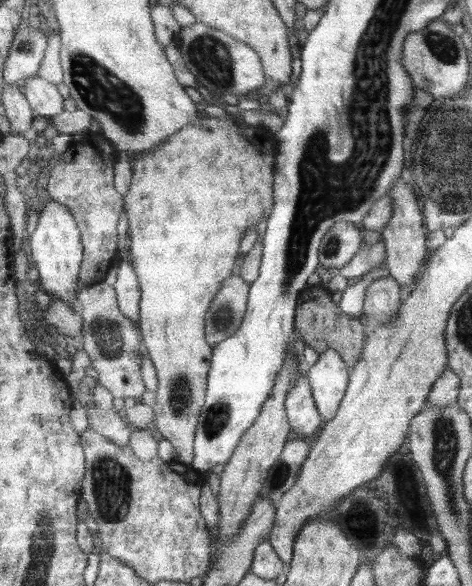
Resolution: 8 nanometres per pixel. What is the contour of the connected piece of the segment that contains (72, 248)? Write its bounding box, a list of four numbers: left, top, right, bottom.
[27,200,84,314]

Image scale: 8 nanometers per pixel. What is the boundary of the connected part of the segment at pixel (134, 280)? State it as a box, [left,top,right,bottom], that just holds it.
[114,259,142,324]

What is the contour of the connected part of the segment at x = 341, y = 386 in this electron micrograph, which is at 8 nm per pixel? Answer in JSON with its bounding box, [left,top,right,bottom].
[306,348,350,423]

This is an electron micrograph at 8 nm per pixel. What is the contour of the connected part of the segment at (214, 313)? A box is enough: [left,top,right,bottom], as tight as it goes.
[206,272,250,348]

